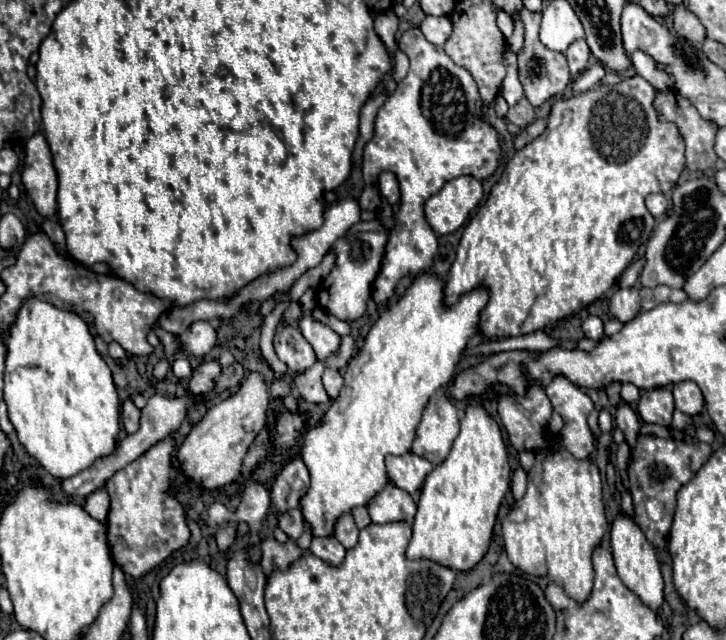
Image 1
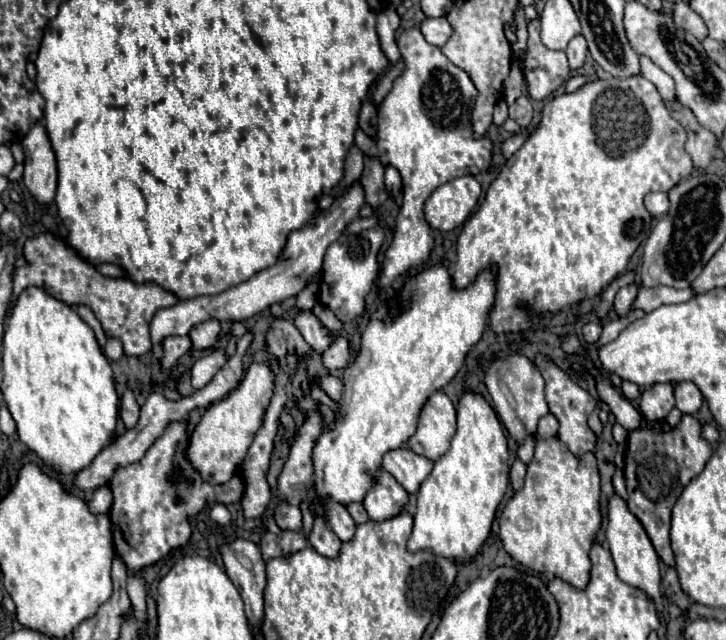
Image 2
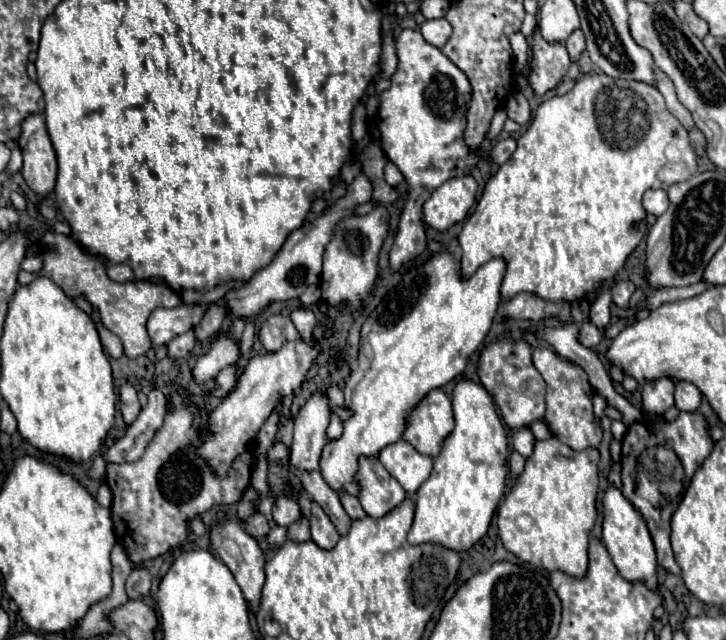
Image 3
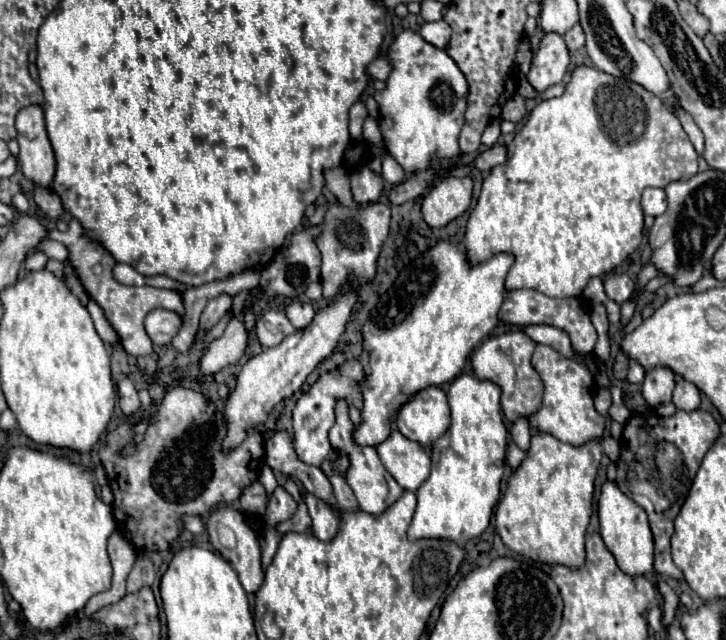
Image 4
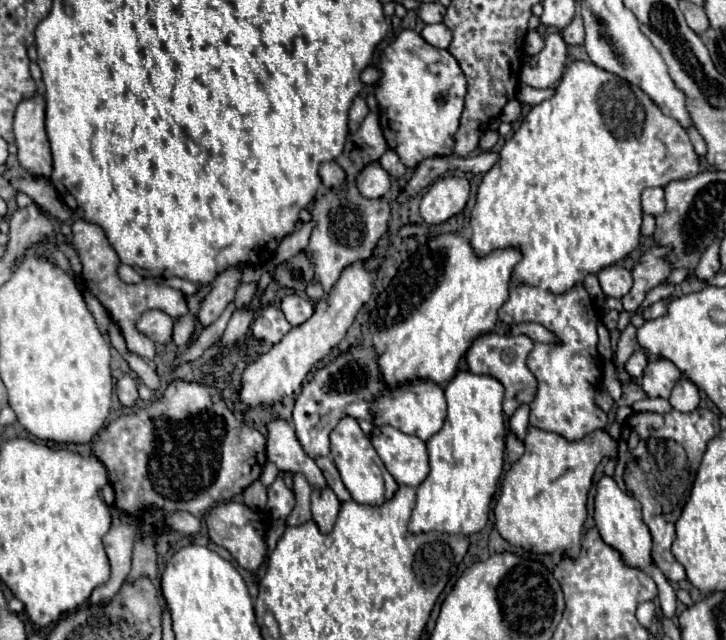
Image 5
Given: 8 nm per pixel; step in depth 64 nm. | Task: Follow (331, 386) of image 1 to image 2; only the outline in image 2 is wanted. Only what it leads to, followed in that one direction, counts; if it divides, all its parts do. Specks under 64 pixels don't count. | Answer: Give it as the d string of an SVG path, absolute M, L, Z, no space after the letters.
M326 374L326 376L320 378L320 386L334 402L340 400L340 396L342 396L342 380L340 378L336 378L332 374Z

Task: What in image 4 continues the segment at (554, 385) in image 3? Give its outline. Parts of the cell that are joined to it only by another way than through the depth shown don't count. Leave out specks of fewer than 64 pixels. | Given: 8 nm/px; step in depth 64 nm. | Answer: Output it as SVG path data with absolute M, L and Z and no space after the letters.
M538 344L532 354L532 366L544 382L544 400L542 400L542 410L530 416L530 424L536 426L540 432L552 434L558 440L572 446L582 446L590 440L600 440L604 432L604 416L600 416L594 410L592 396L596 384L586 364L564 358L554 348Z

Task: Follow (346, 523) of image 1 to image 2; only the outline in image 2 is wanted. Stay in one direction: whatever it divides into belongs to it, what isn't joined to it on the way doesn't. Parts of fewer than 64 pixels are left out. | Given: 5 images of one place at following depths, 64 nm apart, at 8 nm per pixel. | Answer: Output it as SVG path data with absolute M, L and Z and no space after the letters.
M328 502L326 506L326 516L328 516L328 524L334 530L334 534L342 540L342 542L350 542L356 534L356 524L352 520L352 516L348 514L348 510L336 502Z

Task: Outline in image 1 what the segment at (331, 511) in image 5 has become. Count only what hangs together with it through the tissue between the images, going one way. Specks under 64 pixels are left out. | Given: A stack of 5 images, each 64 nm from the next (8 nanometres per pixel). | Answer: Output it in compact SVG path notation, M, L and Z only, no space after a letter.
M336 538L312 540L310 552L330 566L340 566L344 562L344 556L346 556L346 548Z

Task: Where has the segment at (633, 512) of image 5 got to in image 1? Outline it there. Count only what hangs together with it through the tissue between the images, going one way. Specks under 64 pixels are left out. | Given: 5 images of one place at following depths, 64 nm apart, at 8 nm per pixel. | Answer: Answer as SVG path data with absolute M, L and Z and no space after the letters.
M618 516L612 522L610 544L612 544L612 554L618 568L618 576L622 578L622 582L642 600L642 604L646 604L650 610L658 610L664 602L664 580L662 580L654 546L646 540L646 536L636 526L636 522L626 516Z

